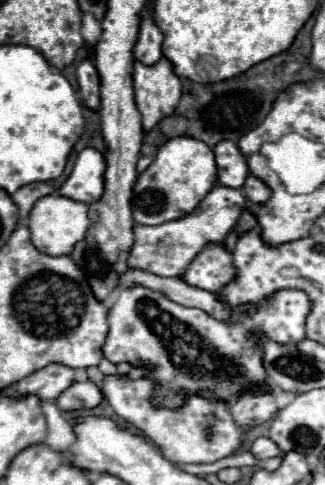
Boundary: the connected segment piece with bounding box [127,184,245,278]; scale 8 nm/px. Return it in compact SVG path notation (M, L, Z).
M219 184L203 198L203 202L197 206L197 210L193 210L193 214L187 214L177 222L165 222L161 226L135 224L133 228L135 244L129 252L127 264L133 270L145 270L167 278L181 278L187 272L191 260L197 258L209 244L225 242L229 232L237 226L243 210L245 210L243 192Z

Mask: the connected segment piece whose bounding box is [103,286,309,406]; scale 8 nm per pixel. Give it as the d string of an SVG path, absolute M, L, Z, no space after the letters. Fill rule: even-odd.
M127 286L121 288L115 302L109 306L107 322L109 322L109 334L103 344L103 356L109 362L131 362L147 364L151 366L151 374L157 380L157 402L163 406L181 406L187 394L205 394L205 398L225 398L233 404L233 398L245 390L245 386L251 386L253 382L261 384L267 382L265 368L261 366L261 350L257 350L257 344L253 338L249 338L249 332L261 332L267 338L273 338L275 342L301 342L305 340L305 316L309 314L309 298L301 290L283 290L281 294L275 294L271 302L261 304L255 314L247 312L233 312L233 322L219 322L197 308L185 308L175 304L173 300L165 298L159 292L153 292L145 286Z

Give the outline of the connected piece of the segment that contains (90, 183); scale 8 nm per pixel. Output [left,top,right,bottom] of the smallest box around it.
[59,148,103,204]

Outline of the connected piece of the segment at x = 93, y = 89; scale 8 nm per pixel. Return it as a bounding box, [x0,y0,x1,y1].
[77,60,99,110]

